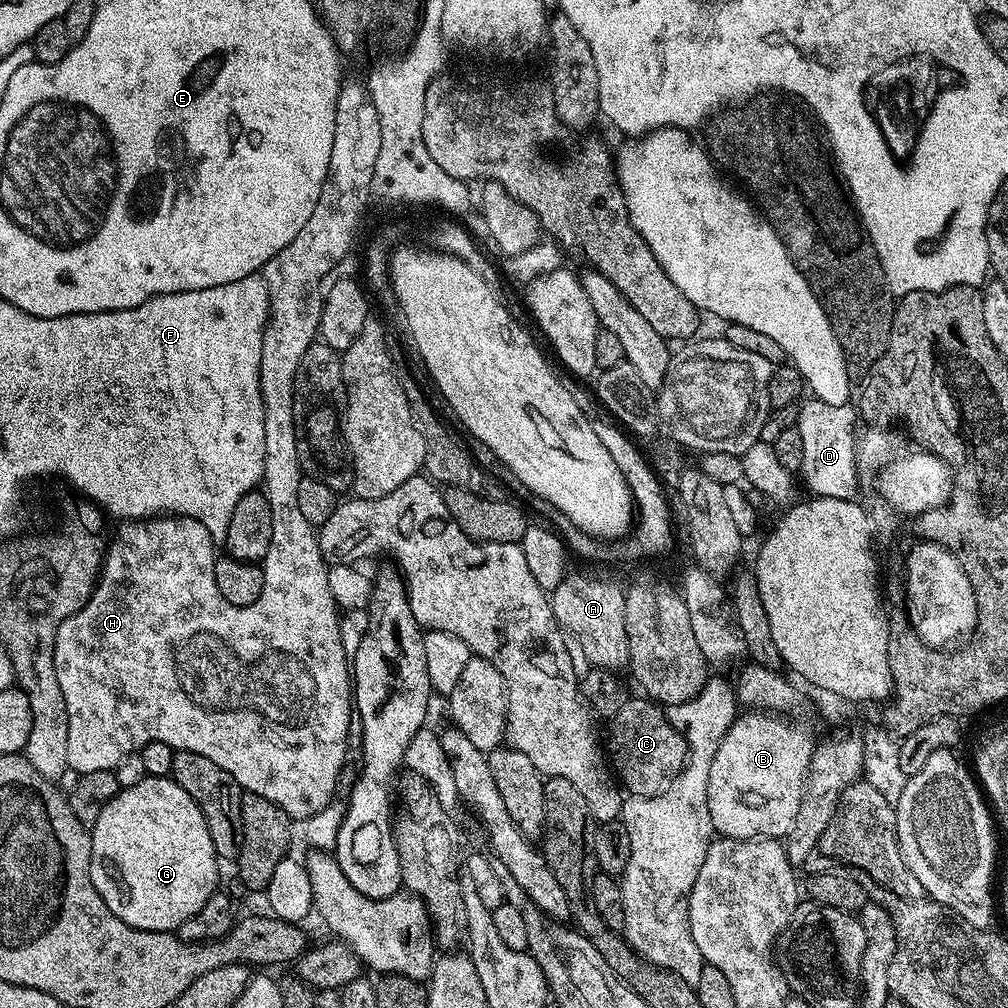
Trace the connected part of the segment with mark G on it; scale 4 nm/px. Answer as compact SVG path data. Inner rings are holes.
M144 775L142 782L129 788L120 789L116 793L116 797L102 810L102 814L98 814L90 831L92 834L90 878L94 882L94 890L98 890L102 902L106 902L106 906L115 916L122 918L122 922L126 922L138 930L176 932L182 926L182 922L186 922L186 918L190 918L190 914L198 914L198 910L202 910L202 906L206 906L206 898L210 898L218 891L219 884L216 883L220 880L219 866L221 867L221 865L218 863L218 857L214 850L214 842L210 842L210 830L206 826L206 818L202 814L202 810L198 810L198 802L194 802L194 798L190 798L190 794L186 794L186 790L182 790L182 786L178 786L178 782L173 780L171 776Z

